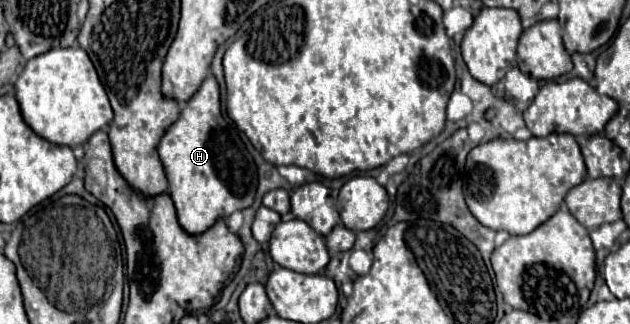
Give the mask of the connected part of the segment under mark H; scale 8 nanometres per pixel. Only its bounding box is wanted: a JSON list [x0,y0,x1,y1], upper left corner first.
[157,74,257,234]

